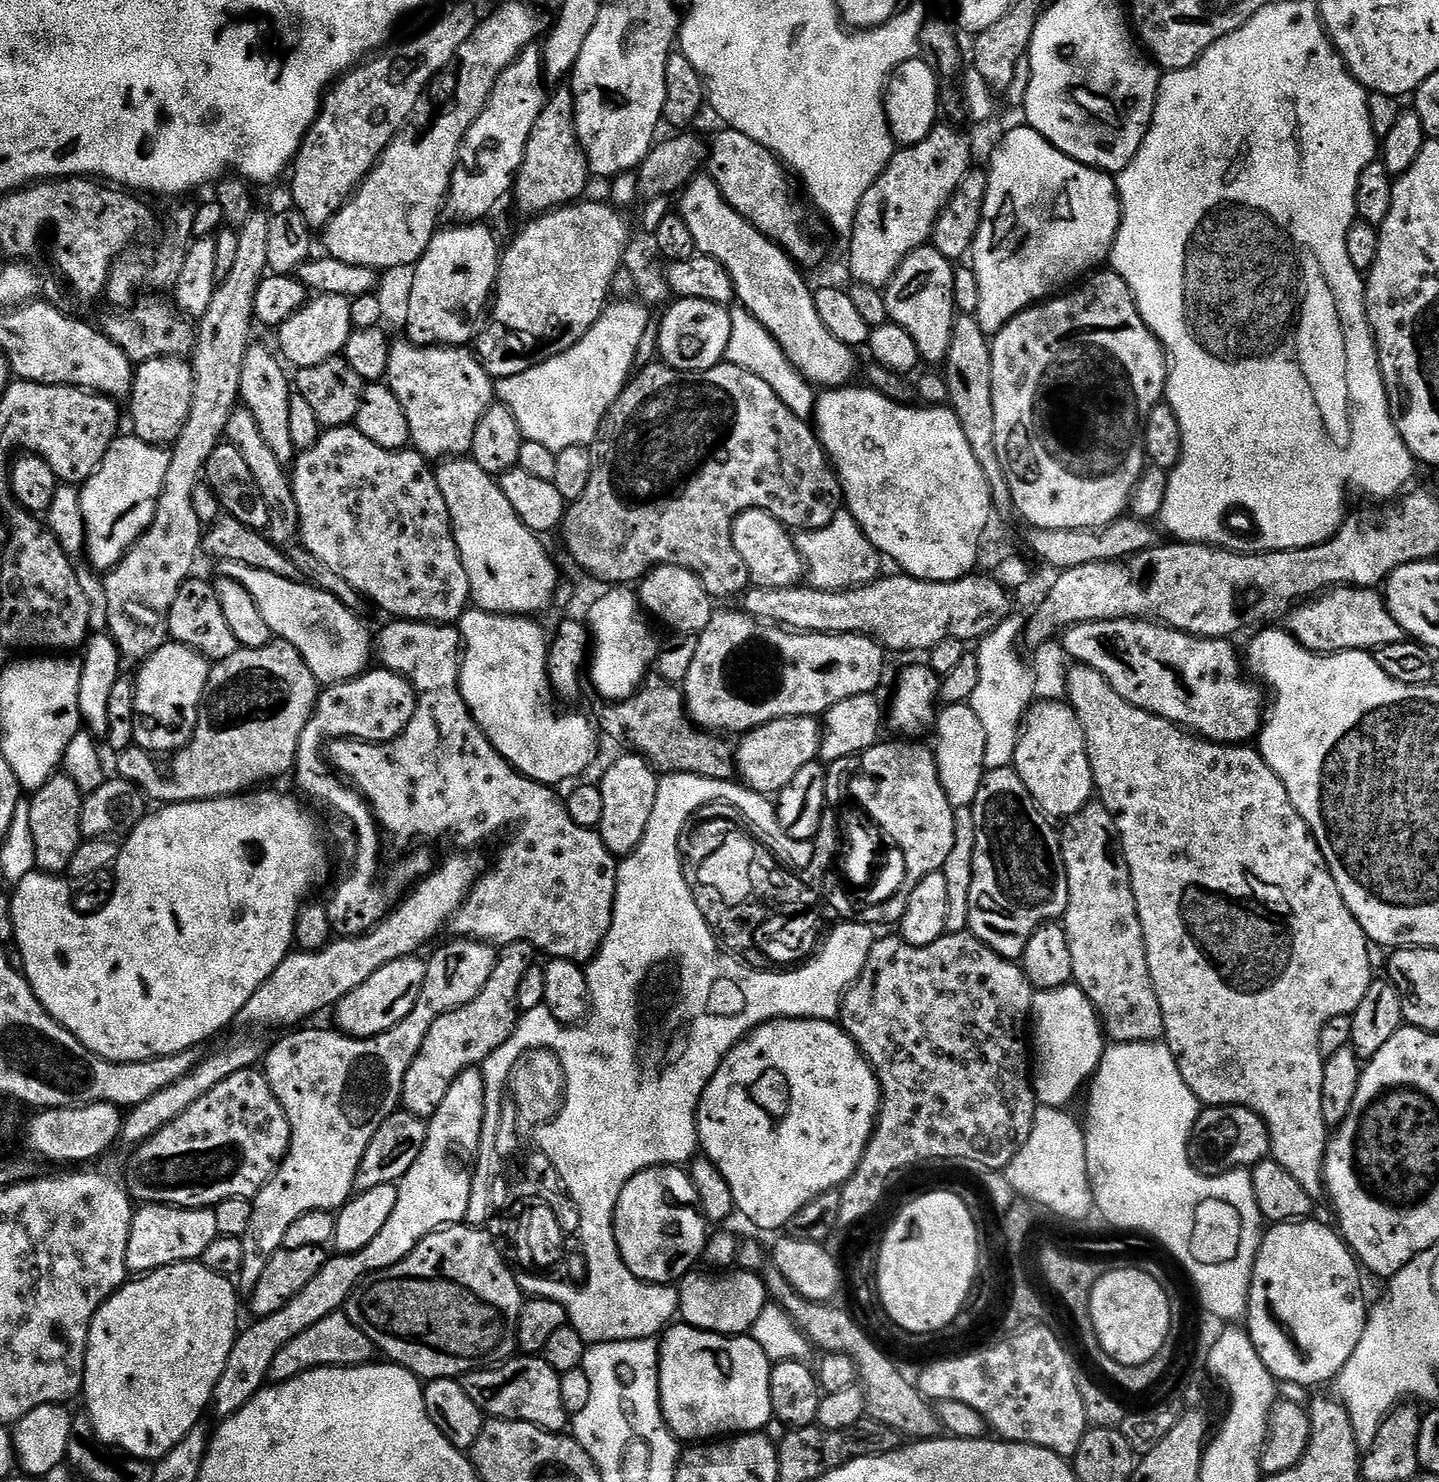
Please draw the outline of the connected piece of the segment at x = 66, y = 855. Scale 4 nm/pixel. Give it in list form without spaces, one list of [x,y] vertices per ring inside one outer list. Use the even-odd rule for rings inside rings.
[[[57,774],[31,793],[32,800],[27,801],[28,813],[30,814],[30,838],[34,842],[34,858],[36,868],[49,874],[64,874],[70,869],[70,858],[80,849],[82,837],[80,835],[80,805],[82,793],[70,782],[70,778],[63,774]]]

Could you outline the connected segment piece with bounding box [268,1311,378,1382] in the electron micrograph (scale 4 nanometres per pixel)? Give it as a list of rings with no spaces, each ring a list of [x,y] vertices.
[[[343,1311],[330,1314],[322,1318],[322,1322],[314,1322],[306,1330],[302,1330],[278,1354],[274,1354],[274,1362],[270,1362],[268,1380],[279,1382],[293,1380],[311,1368],[334,1368],[337,1366],[359,1366],[367,1364],[377,1355],[378,1349],[372,1345],[370,1338],[350,1322],[350,1318]]]

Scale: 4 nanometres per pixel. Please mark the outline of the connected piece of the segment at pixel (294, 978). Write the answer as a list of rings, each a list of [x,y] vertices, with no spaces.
[[[456,850],[453,853],[453,856],[445,858],[441,868],[439,865],[435,870],[429,872],[397,903],[387,918],[374,925],[366,934],[341,936],[333,939],[325,948],[317,952],[296,950],[289,954],[278,966],[278,970],[274,970],[274,974],[270,974],[270,978],[266,978],[266,982],[262,982],[262,986],[258,986],[254,998],[250,998],[250,1002],[246,1002],[246,1006],[242,1006],[238,1017],[239,1023],[249,1024],[252,1027],[249,1029],[252,1030],[260,1030],[256,1028],[291,1029],[304,1022],[299,1022],[299,1020],[304,1020],[307,1016],[316,1016],[319,1012],[326,1011],[327,1008],[328,1011],[335,1009],[336,1003],[342,998],[346,998],[346,994],[358,990],[358,986],[362,986],[362,982],[366,982],[366,978],[370,978],[370,974],[378,974],[378,970],[382,970],[382,966],[407,956],[417,955],[421,951],[419,948],[426,947],[443,928],[445,931],[449,927],[453,914],[462,907],[465,898],[472,893],[473,886],[479,882],[486,871],[486,863],[484,864],[483,858],[479,856],[479,851]]]

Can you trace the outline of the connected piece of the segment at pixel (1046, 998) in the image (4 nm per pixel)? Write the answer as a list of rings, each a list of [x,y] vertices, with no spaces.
[[[1075,983],[1045,988],[1032,997],[1030,1075],[1037,1101],[1046,1108],[1067,1109],[1068,1103],[1096,1075],[1106,1047],[1100,1015]]]

